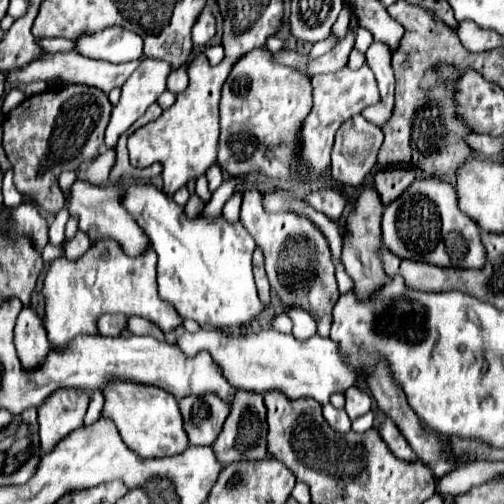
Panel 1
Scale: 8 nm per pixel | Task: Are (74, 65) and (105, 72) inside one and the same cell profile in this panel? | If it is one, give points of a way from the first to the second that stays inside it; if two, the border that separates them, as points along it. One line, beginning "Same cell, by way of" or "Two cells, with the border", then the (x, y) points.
Same cell, by way of (89, 73)

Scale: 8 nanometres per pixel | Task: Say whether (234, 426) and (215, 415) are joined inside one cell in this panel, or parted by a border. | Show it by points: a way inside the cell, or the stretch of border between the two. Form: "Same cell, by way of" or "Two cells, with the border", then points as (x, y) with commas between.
Two cells, with the border (213, 447), (216, 438), (220, 435), (220, 432), (222, 431), (226, 418), (229, 416), (230, 403)

